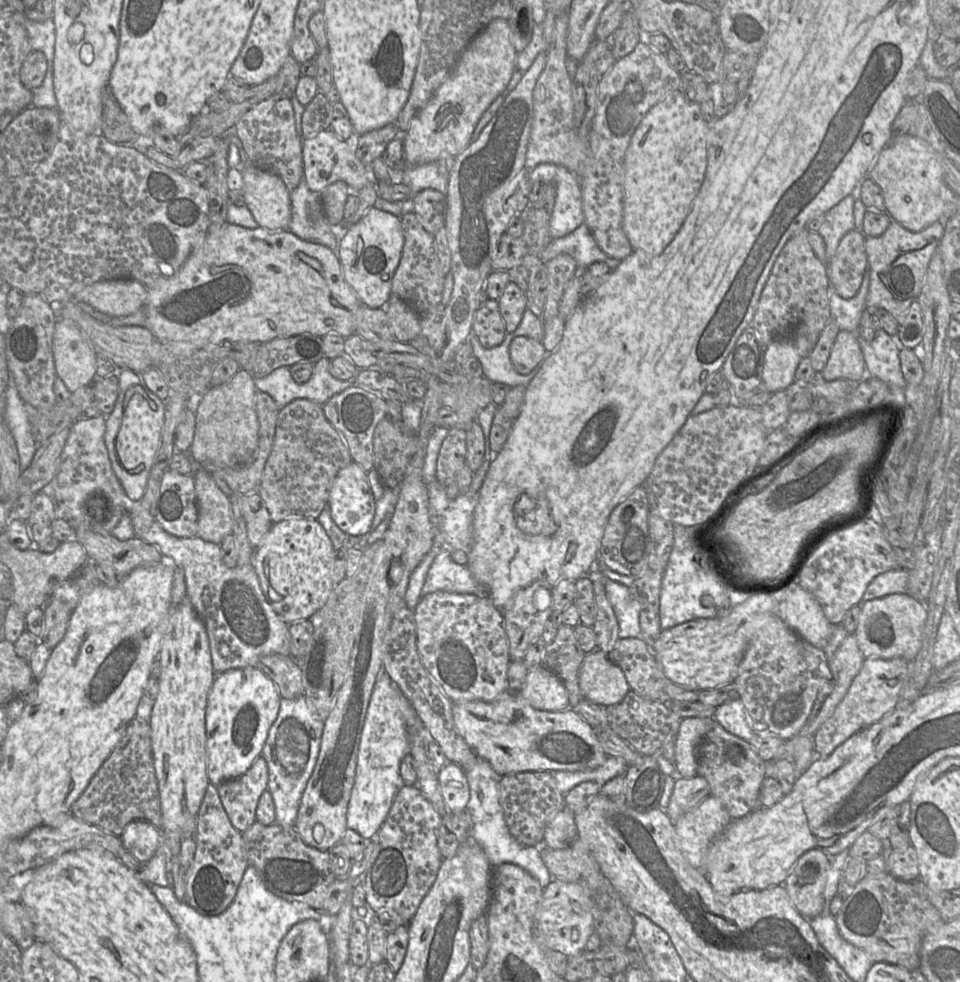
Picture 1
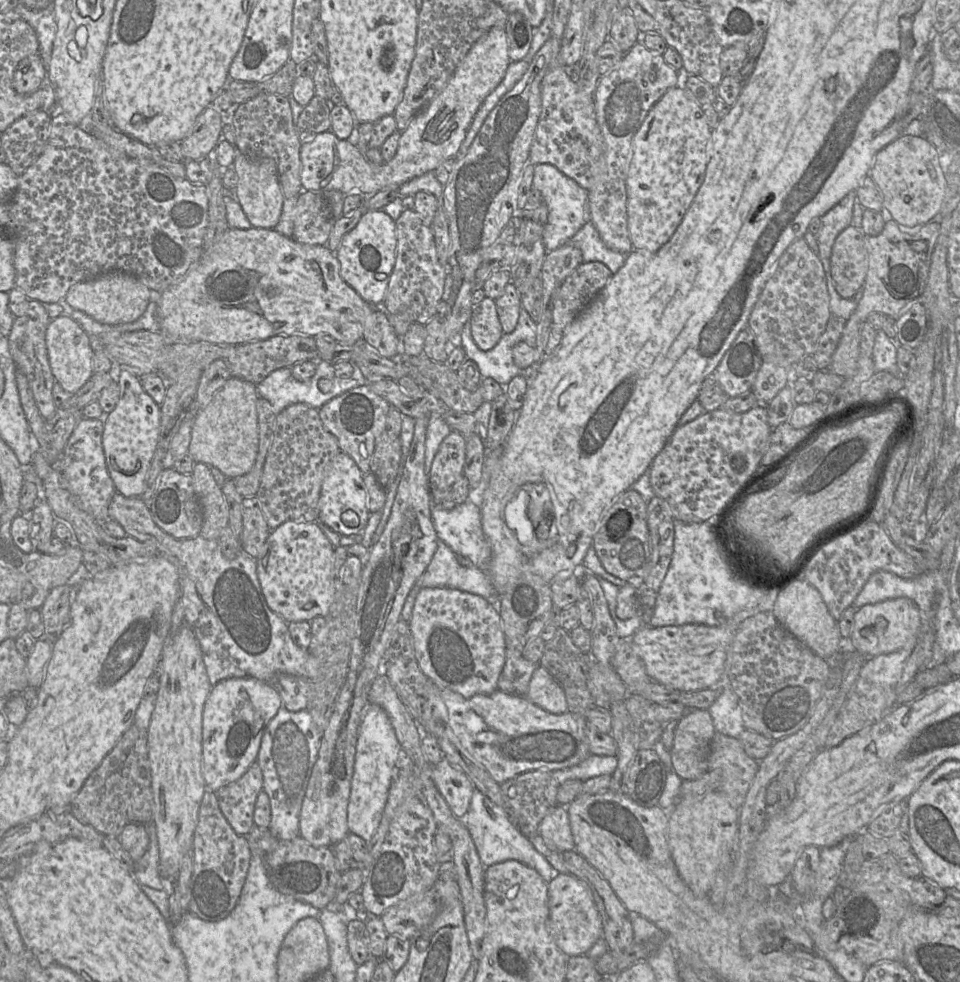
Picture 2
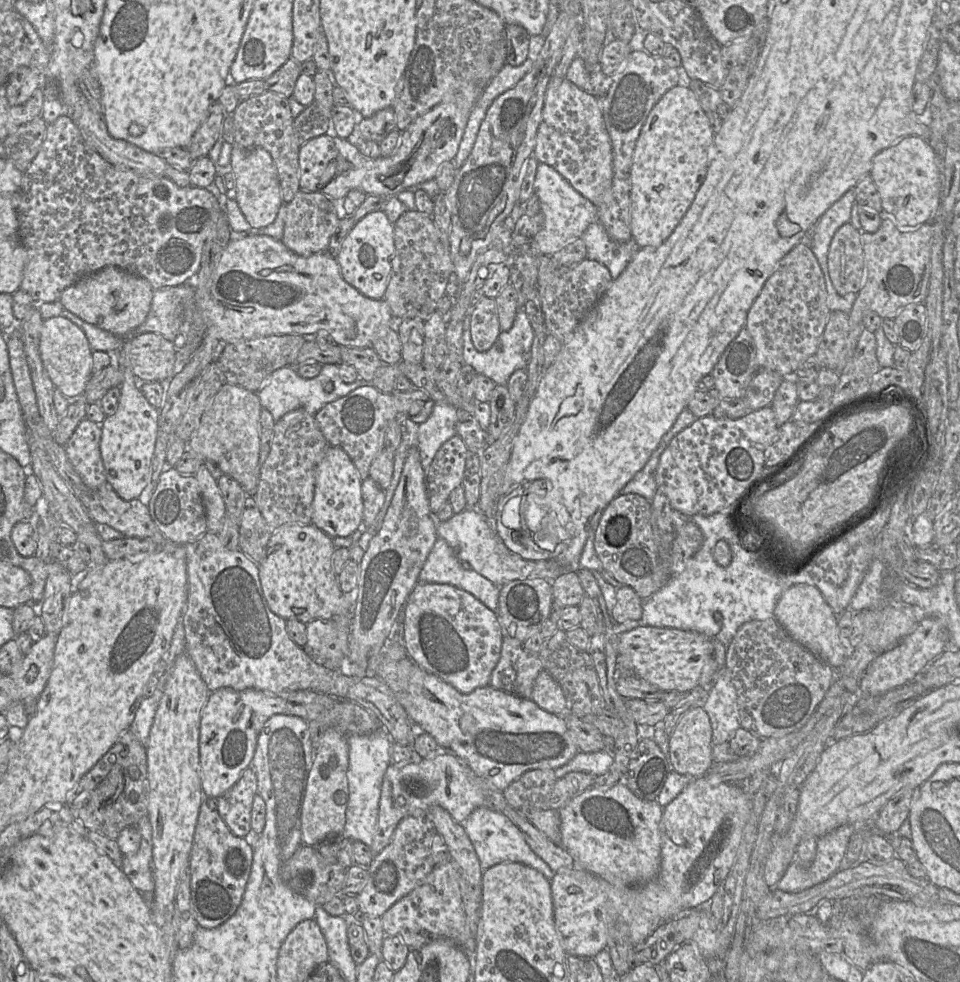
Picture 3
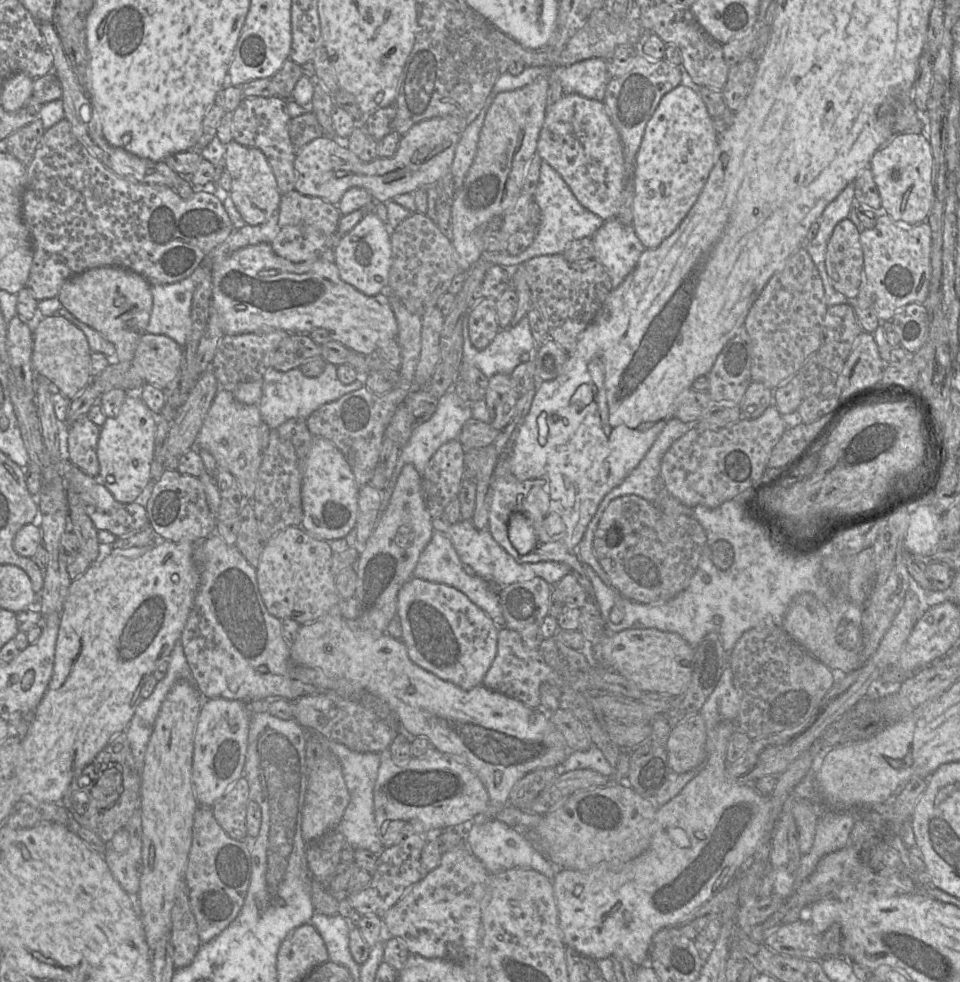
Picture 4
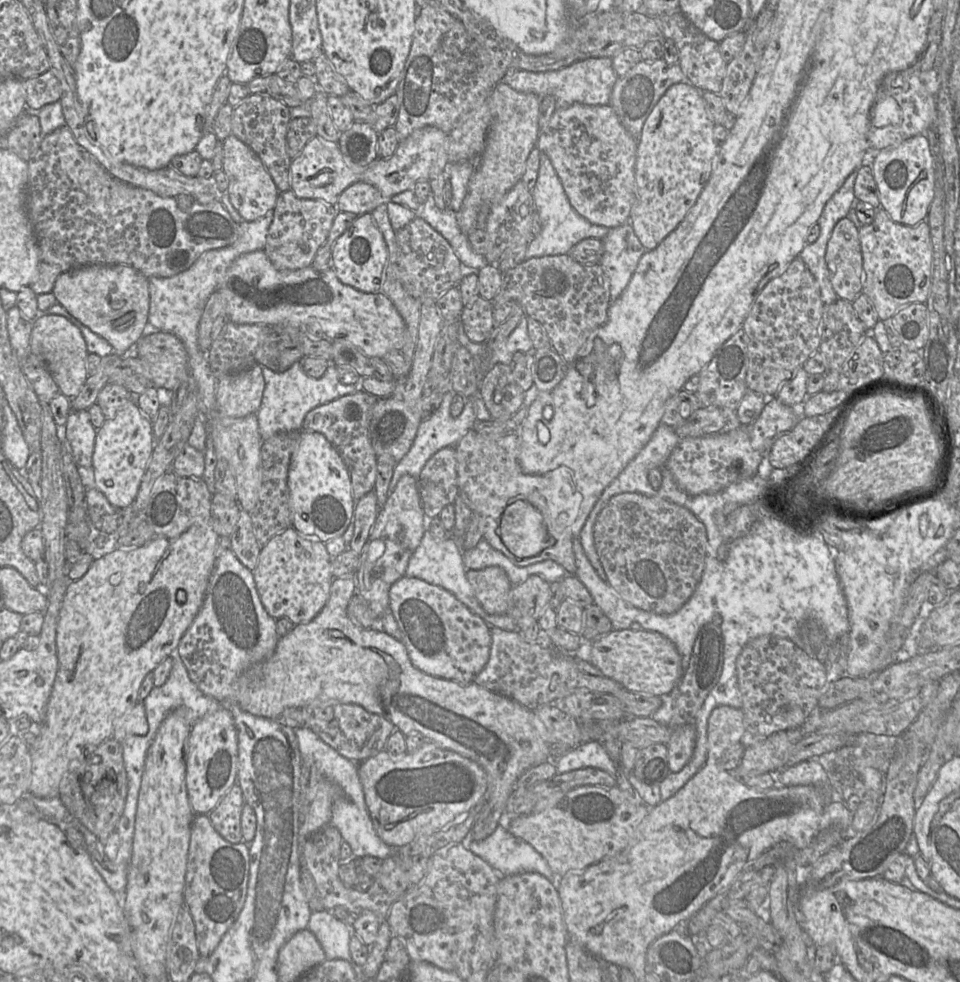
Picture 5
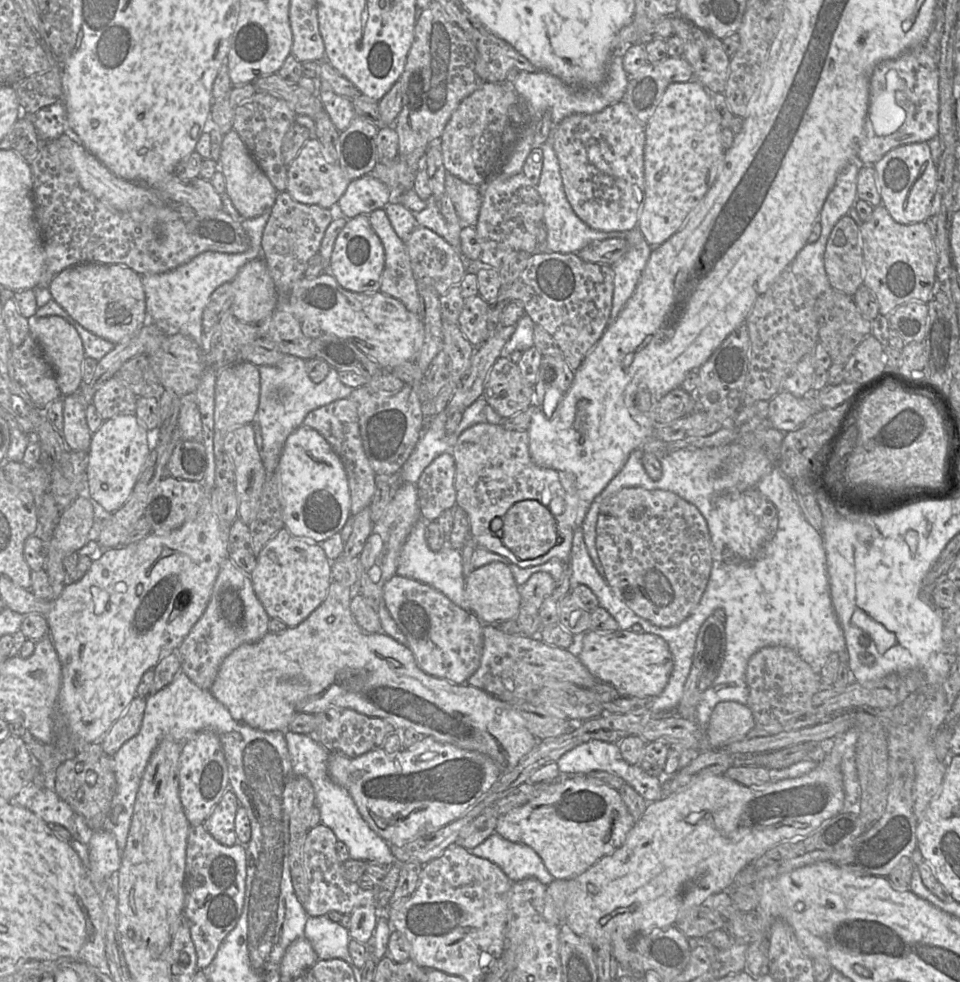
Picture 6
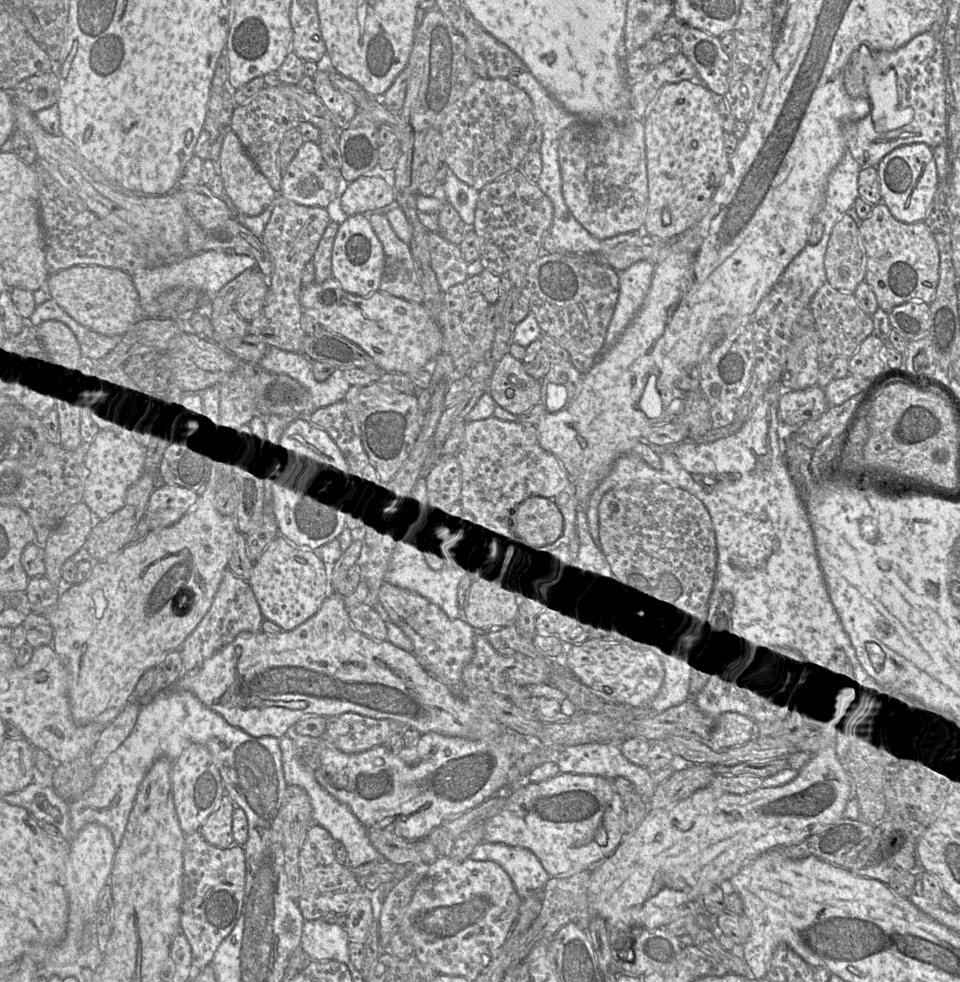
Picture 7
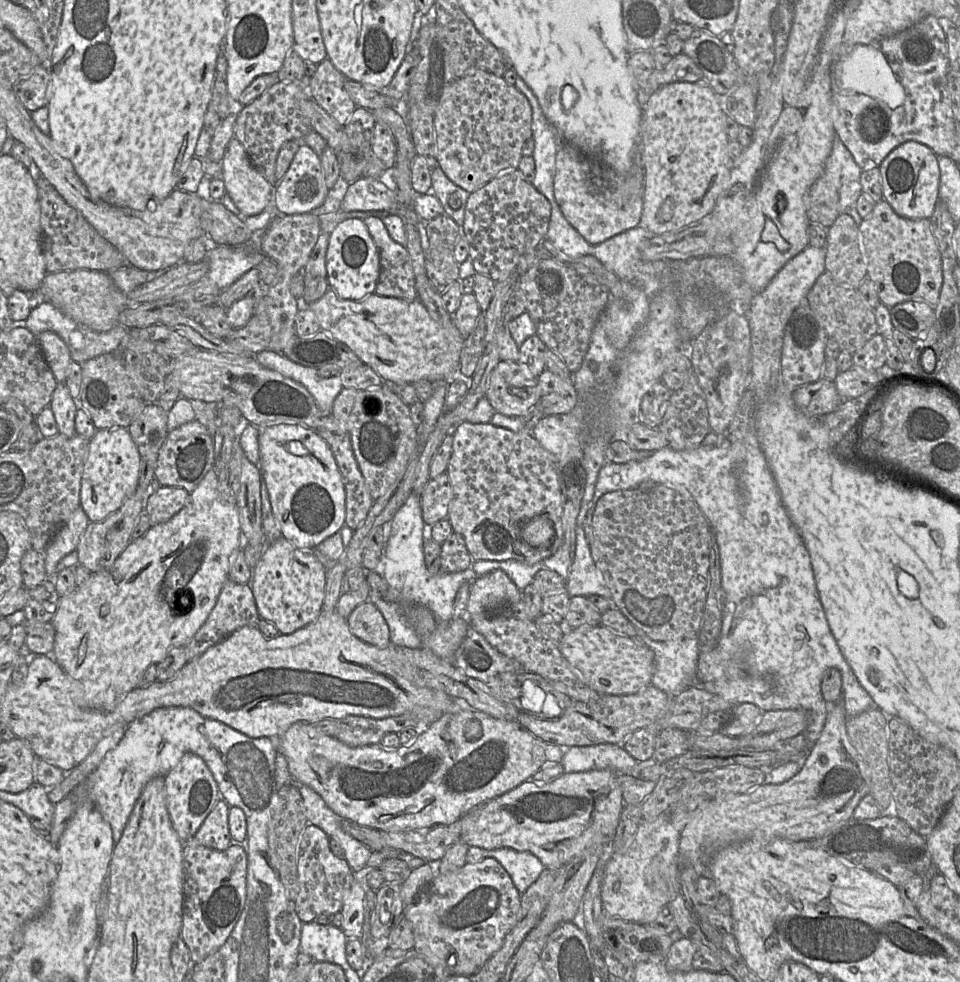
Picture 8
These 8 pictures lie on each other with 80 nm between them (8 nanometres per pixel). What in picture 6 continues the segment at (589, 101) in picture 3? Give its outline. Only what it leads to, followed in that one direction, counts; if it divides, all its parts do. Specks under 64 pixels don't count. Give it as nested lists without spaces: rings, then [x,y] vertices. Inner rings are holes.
[[[622,101],[595,114],[573,114],[552,127],[563,189],[577,217],[591,229],[626,232],[637,228],[644,201],[645,131]]]

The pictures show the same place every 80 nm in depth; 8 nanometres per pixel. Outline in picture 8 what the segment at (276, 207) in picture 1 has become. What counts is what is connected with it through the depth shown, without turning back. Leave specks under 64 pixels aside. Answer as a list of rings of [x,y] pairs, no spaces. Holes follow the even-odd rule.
[[[234,136],[221,161],[226,193],[244,215],[260,214],[270,202],[272,186],[258,172]]]

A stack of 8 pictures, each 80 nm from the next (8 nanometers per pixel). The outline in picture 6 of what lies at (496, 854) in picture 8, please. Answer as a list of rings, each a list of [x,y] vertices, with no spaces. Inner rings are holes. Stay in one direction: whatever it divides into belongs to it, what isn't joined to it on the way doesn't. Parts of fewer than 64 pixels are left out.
[[[496,832],[468,851],[476,857],[496,864],[512,883],[536,878],[542,884],[548,885],[555,879],[531,847],[508,841]]]

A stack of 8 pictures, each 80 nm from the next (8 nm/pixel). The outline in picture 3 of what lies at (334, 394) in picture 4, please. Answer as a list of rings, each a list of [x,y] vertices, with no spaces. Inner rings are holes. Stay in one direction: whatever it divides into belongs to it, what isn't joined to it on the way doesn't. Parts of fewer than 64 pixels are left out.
[[[324,364],[320,374],[312,379],[302,378],[296,371],[296,367],[283,367],[272,372],[259,389],[258,396],[262,408],[267,409],[273,416],[275,422],[285,414],[296,410],[304,409],[310,415],[315,416],[324,406],[334,402],[355,389],[371,384],[361,378],[357,378],[353,383],[345,383],[339,377],[339,365]],[[333,382],[334,388],[330,393],[324,391],[324,384]]]

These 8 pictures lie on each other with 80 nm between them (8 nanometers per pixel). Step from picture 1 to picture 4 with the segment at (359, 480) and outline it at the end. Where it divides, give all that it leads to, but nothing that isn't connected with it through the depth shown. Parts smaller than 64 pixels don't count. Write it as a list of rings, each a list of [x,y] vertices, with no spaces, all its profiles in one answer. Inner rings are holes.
[[[314,437],[303,463],[301,527],[309,534],[325,541],[346,537],[355,527],[359,488],[351,467],[343,453],[329,440]]]

